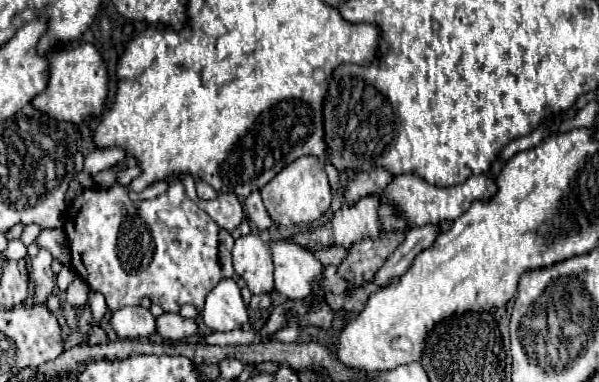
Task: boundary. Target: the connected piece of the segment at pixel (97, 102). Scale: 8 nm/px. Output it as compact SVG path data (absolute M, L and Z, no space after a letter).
M77 44L71 50L53 52L49 62L49 84L41 94L31 100L33 108L71 124L81 124L87 118L103 112L109 90L109 78L103 56L93 44Z

